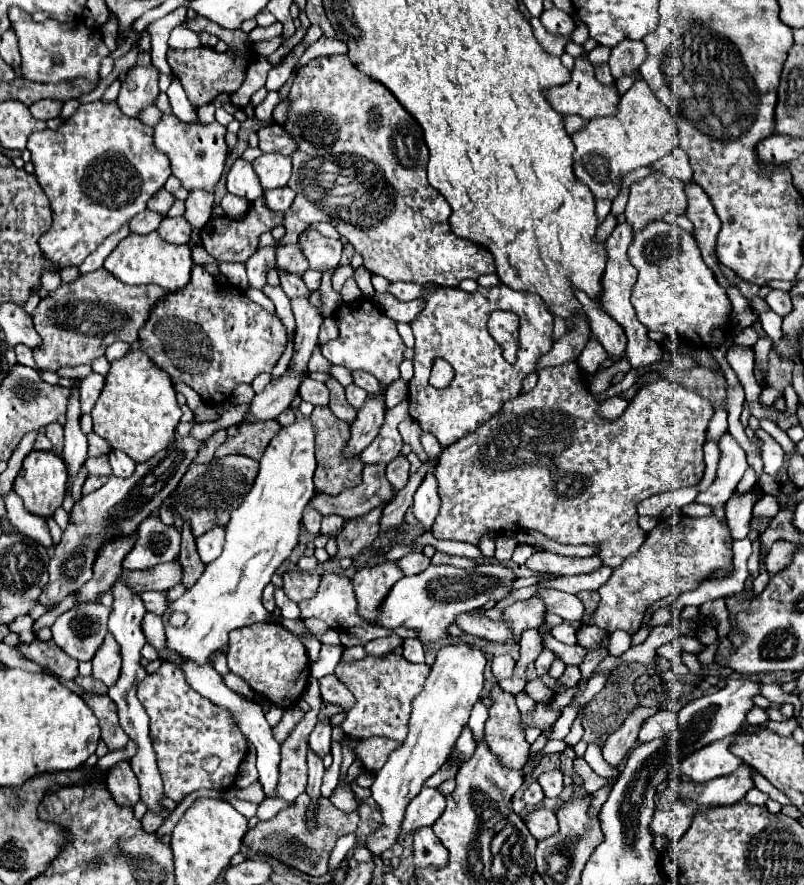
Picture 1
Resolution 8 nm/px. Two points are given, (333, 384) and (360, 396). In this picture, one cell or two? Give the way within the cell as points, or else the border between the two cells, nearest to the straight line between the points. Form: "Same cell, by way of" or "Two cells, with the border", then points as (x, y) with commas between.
Two cells, with the border (345, 388), (346, 399), (348, 400), (348, 403), (357, 412)

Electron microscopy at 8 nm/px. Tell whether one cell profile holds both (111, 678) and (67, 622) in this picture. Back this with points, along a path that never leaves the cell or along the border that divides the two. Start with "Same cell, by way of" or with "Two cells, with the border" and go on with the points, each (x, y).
Two cells, with the border (92, 662), (92, 659), (94, 658), (96, 651), (100, 648), (100, 645), (102, 645), (104, 639), (106, 638), (106, 635), (109, 632)

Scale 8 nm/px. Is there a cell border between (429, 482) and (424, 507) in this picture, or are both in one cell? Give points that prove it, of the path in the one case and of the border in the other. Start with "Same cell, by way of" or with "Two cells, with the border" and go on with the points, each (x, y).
Same cell, by way of (422, 499)

